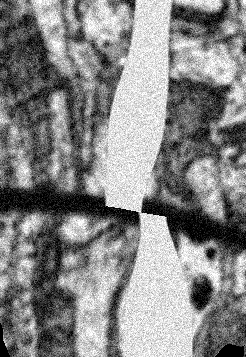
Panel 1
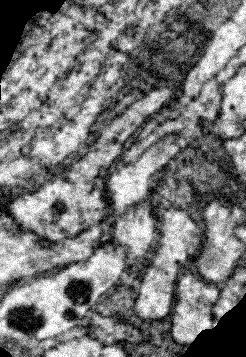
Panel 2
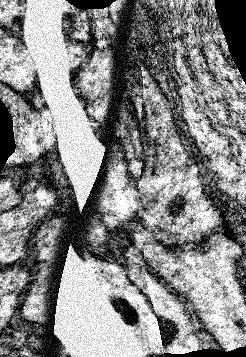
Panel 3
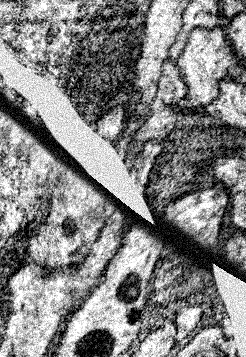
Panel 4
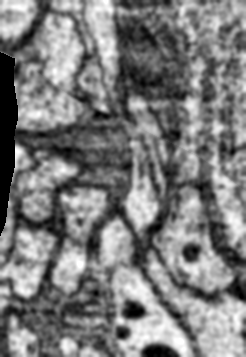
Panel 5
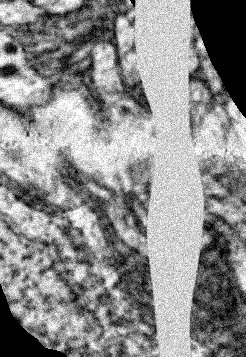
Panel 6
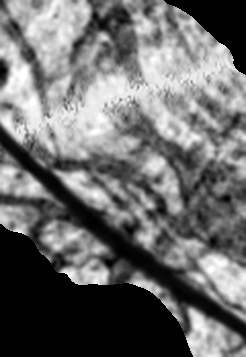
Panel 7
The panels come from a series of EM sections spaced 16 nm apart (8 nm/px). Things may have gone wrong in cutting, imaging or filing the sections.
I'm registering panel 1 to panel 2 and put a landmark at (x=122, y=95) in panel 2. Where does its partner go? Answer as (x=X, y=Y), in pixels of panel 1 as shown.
(x=36, y=136)

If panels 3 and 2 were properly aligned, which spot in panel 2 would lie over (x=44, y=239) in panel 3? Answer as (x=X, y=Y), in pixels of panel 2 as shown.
(x=191, y=243)

